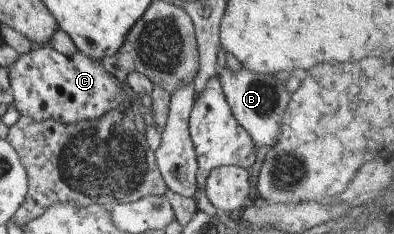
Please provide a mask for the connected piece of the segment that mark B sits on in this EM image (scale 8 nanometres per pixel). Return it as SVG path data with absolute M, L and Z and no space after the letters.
M226 67L218 69L217 76L230 112L236 124L246 132L246 136L250 136L250 144L254 146L254 150L262 146L269 146L269 148L274 146L278 140L278 130L290 98L285 84L280 82L276 75L255 74L242 67L236 72Z

